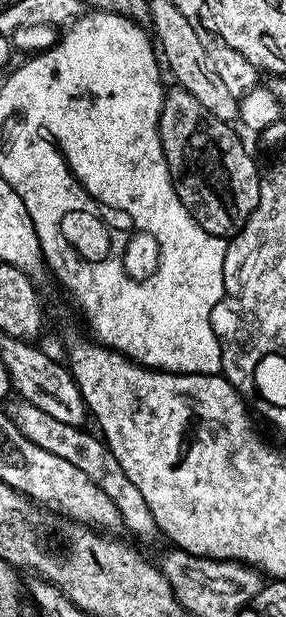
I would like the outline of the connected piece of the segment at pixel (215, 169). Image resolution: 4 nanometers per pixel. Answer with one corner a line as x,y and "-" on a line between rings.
172,86
165,91
160,111
160,141
172,184
198,226
206,234
225,238
244,230
250,214
258,206
262,179
255,158
232,127
229,121
210,114
185,88

